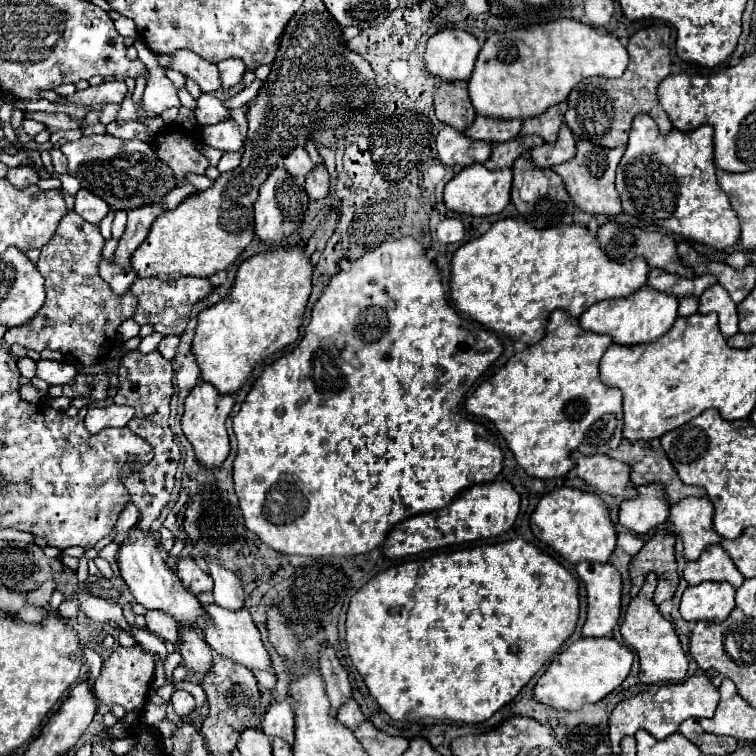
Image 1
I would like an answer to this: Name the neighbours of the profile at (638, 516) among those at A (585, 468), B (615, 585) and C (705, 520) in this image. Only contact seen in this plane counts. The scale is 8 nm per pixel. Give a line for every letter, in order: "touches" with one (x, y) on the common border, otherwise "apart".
A: touches (634, 496)
B: apart
C: touches (668, 512)

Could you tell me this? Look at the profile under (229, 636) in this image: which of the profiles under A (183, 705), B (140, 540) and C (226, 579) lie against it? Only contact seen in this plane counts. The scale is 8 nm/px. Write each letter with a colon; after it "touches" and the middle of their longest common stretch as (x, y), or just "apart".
A: apart
B: touches (206, 611)
C: touches (227, 608)

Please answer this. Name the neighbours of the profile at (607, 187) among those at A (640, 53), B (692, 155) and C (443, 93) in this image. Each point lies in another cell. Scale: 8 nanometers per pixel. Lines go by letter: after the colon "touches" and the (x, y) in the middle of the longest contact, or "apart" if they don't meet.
A: touches (599, 145)
B: touches (614, 181)
C: apart

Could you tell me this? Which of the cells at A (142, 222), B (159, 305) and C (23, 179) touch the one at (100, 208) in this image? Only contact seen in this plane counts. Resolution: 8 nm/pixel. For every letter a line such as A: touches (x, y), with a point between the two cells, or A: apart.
A: apart
B: apart
C: apart

